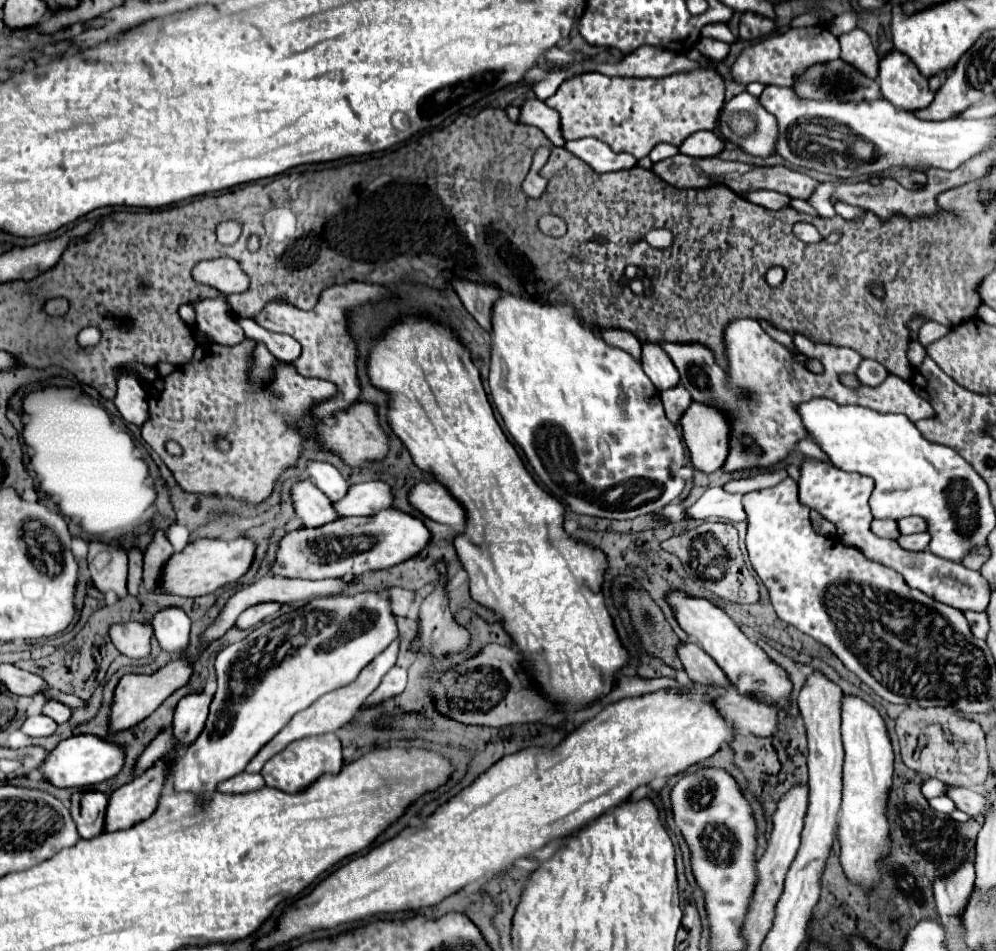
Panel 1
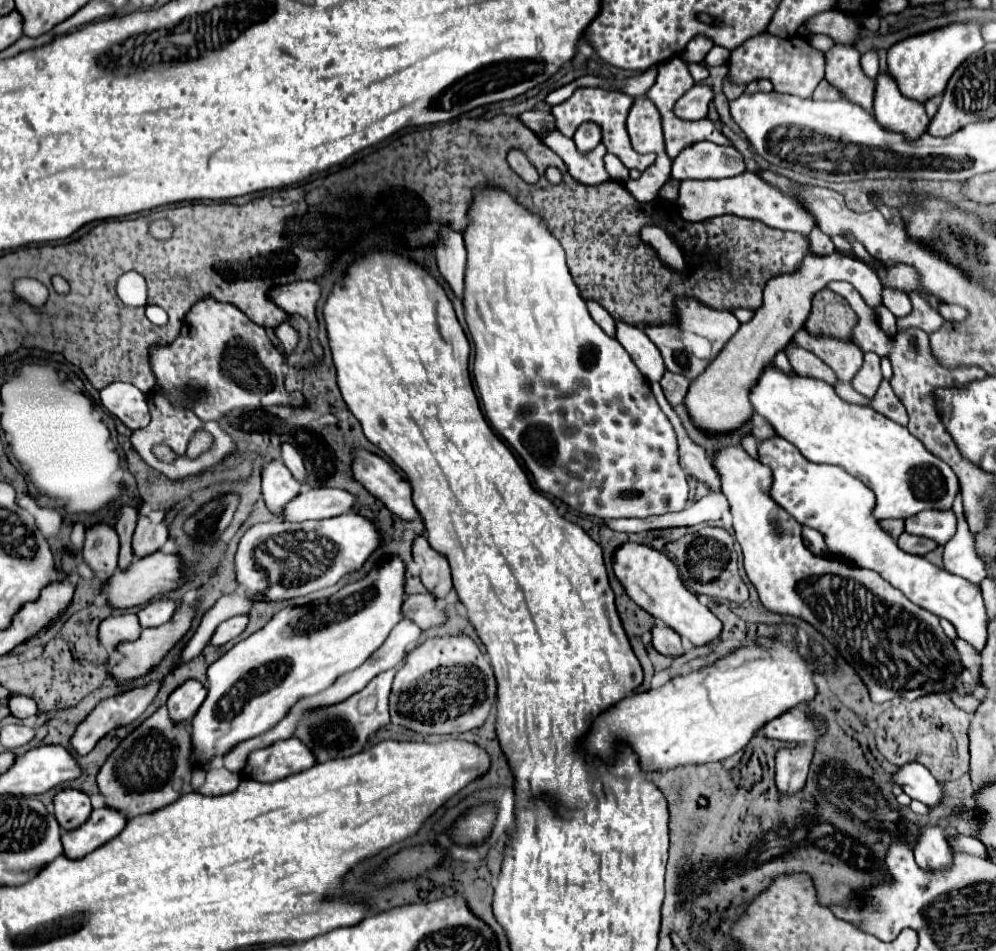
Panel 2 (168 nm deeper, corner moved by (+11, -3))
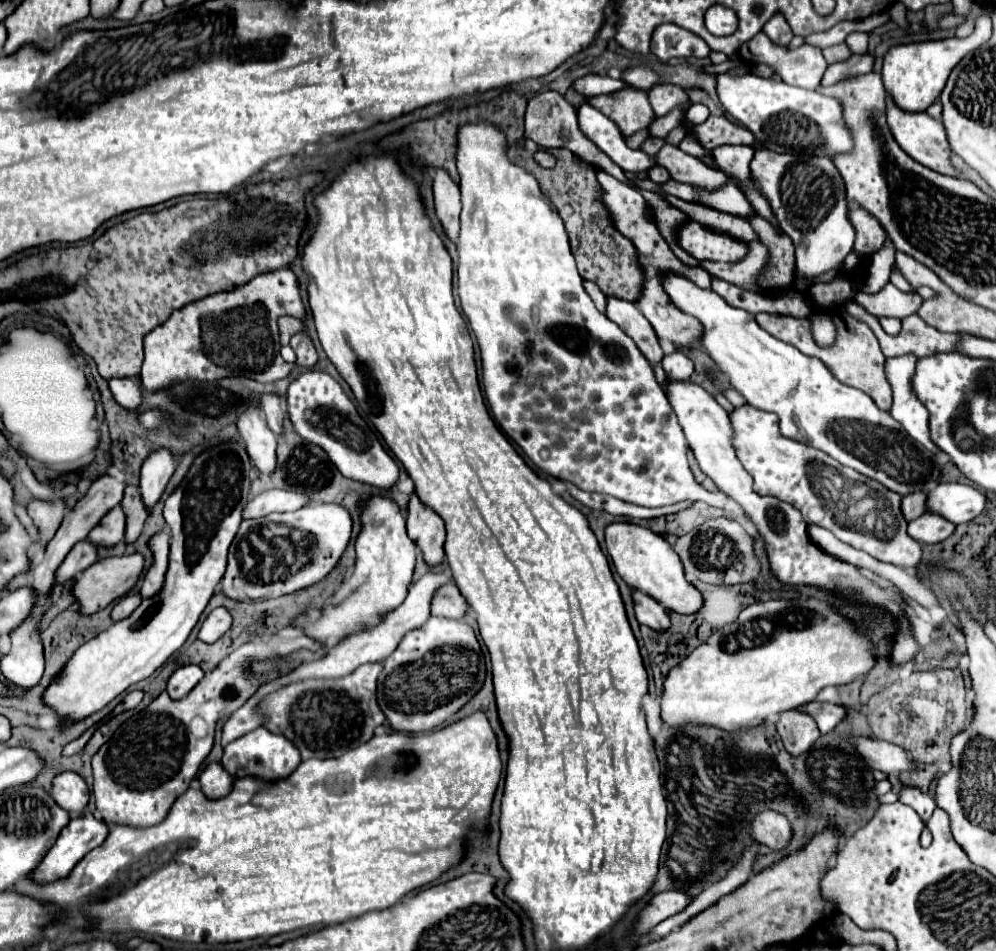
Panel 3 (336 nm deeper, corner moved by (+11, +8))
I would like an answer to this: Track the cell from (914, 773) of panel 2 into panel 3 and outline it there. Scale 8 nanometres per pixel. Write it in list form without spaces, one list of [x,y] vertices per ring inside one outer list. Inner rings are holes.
[[[855,737],[855,749],[859,749],[859,755],[877,771],[893,773],[893,771],[911,771],[913,763],[905,749],[891,745],[887,741],[879,739],[867,739],[867,737]]]

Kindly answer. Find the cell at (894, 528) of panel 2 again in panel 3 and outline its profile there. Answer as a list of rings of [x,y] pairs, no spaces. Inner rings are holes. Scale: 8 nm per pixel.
[[[909,493],[907,497],[903,497],[903,503],[901,503],[901,509],[903,509],[903,515],[907,521],[913,521],[917,519],[919,515],[925,513],[925,501],[927,501],[927,493]]]

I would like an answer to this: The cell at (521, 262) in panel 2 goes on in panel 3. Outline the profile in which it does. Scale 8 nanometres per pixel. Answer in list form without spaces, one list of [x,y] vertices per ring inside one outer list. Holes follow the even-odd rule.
[[[487,121],[469,123],[463,125],[457,131],[457,171],[459,171],[459,187],[461,187],[461,233],[459,233],[459,299],[461,307],[469,319],[469,325],[477,337],[479,349],[481,349],[481,361],[483,361],[483,385],[489,409],[493,413],[495,423],[501,427],[501,431],[515,441],[523,453],[547,475],[559,477],[565,481],[571,481],[583,491],[595,491],[595,493],[607,493],[617,499],[641,505],[641,507],[663,507],[673,505],[679,501],[701,501],[703,487],[695,481],[689,463],[687,463],[687,443],[683,437],[683,429],[675,417],[675,411],[671,409],[661,385],[657,383],[653,369],[649,361],[643,357],[643,353],[637,349],[635,341],[627,337],[613,321],[609,321],[603,313],[599,313],[591,301],[591,297],[583,289],[583,279],[577,273],[575,259],[569,249],[567,231],[563,227],[563,221],[557,213],[557,209],[551,205],[551,201],[543,195],[537,179],[527,173],[523,167],[515,165],[507,157],[507,139],[505,133]]]

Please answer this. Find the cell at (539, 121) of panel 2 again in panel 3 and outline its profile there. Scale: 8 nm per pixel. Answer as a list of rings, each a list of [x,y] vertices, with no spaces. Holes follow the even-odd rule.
[[[547,91],[545,95],[535,95],[529,99],[529,105],[527,105],[527,113],[525,113],[525,137],[527,139],[533,139],[539,147],[543,149],[553,149],[553,147],[565,147],[569,151],[573,151],[577,157],[585,159],[587,163],[595,165],[597,169],[603,169],[605,173],[613,175],[615,179],[627,183],[633,187],[631,179],[625,177],[625,171],[613,163],[591,139],[587,139],[587,135],[579,129],[577,125],[577,111],[571,103],[567,103],[563,99],[563,95],[559,95],[557,91]]]

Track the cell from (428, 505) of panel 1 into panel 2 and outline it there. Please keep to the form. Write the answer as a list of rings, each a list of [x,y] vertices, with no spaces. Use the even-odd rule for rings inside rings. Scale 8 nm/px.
[[[359,450],[353,464],[353,476],[401,520],[419,518],[419,510],[413,504],[411,484],[381,456]]]

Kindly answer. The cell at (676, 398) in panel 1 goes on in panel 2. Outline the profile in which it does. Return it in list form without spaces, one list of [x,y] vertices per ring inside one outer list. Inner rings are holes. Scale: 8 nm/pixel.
[[[665,372],[665,376],[661,378],[661,388],[663,388],[663,394],[665,394],[667,402],[671,406],[677,406],[677,404],[683,402],[683,398],[687,394],[687,388],[689,388],[689,382],[679,374]]]

